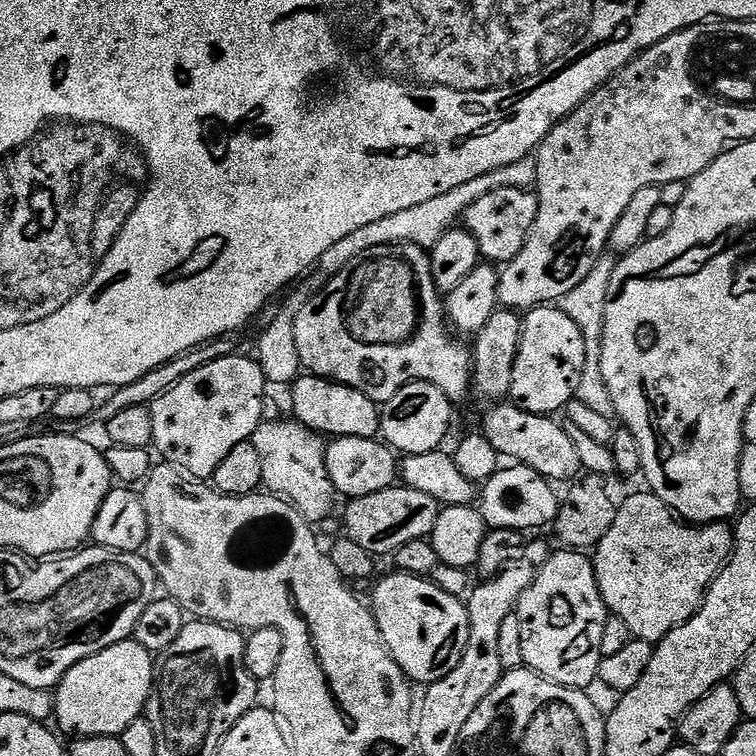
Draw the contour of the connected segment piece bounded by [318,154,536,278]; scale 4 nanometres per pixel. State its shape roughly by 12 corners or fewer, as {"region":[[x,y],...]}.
{"region":[[528,155],[346,234],[322,254],[336,278],[374,246],[430,250],[482,194],[531,189]]}

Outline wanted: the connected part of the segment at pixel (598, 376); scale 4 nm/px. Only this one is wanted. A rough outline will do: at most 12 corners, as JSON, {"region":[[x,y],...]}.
{"region":[[604,254],[558,301],[586,342],[576,400],[612,420],[600,365],[606,294],[616,260]]}

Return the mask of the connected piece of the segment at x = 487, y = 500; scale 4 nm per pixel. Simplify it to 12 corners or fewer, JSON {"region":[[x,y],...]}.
{"region":[[512,464],[484,482],[485,527],[551,525],[562,505],[551,481]]}

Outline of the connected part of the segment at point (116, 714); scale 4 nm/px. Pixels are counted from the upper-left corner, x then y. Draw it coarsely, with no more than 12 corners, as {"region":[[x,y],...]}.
{"region":[[135,638],[75,664],[55,727],[120,737],[147,709],[153,653]]}

